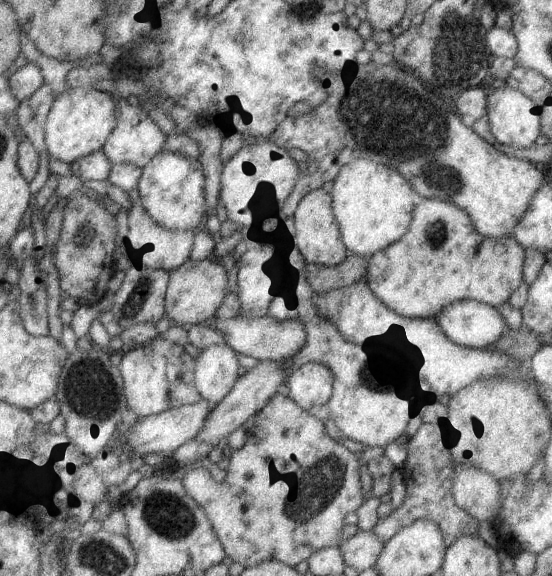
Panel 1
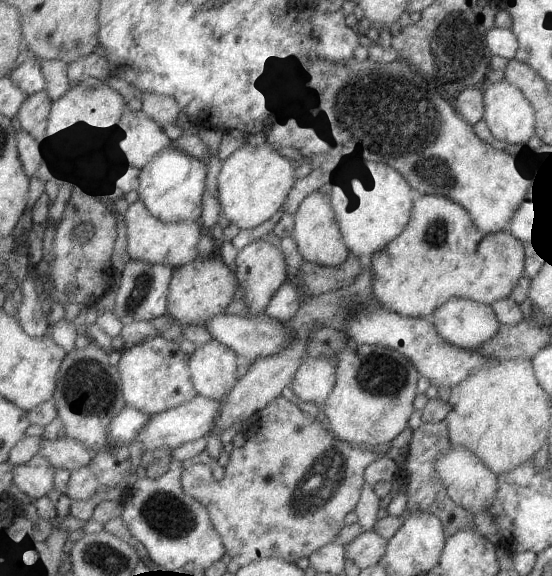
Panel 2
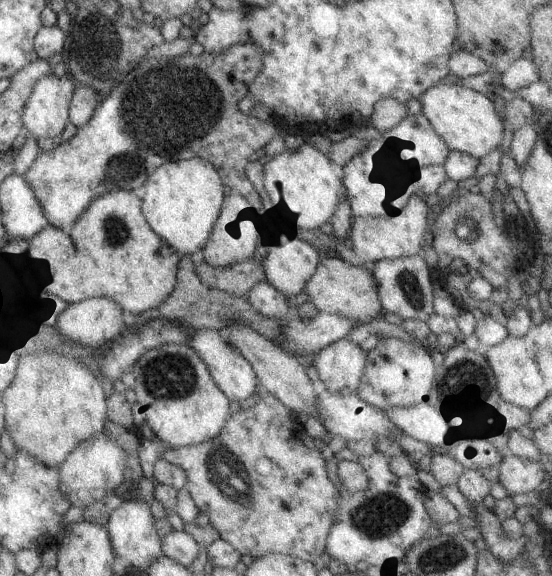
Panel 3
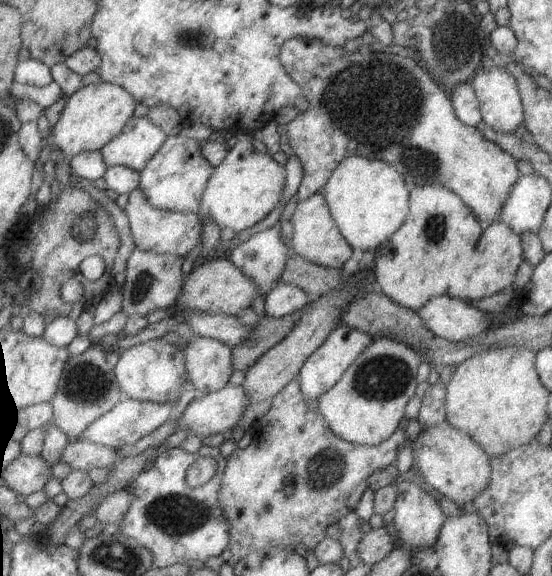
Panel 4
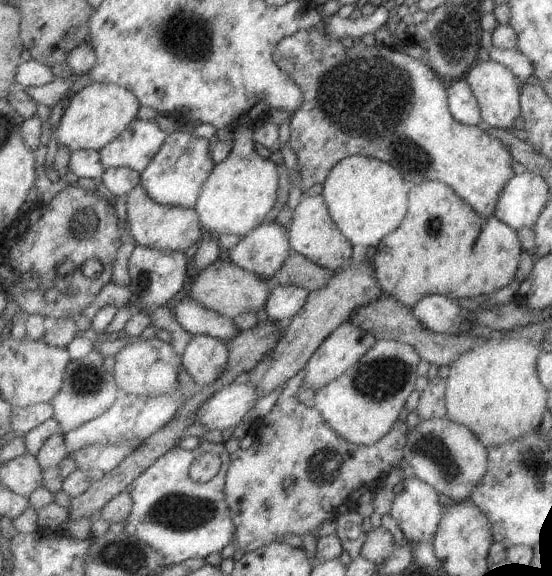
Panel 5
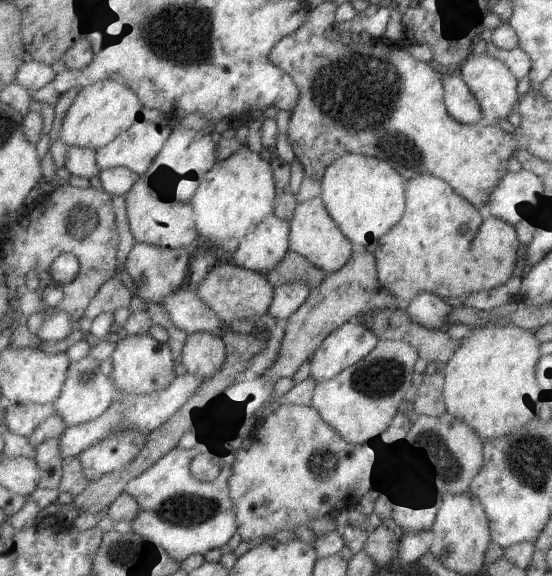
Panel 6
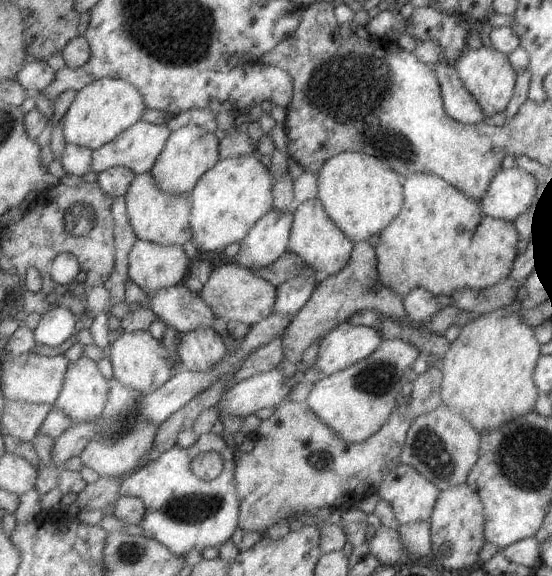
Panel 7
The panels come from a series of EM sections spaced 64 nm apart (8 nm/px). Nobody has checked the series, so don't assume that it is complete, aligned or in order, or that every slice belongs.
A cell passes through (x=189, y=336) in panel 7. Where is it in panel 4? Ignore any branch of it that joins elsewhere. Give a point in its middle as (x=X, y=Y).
(x=211, y=364)

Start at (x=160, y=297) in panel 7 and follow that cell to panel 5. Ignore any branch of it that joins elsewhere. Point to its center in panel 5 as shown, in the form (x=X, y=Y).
(x=196, y=320)

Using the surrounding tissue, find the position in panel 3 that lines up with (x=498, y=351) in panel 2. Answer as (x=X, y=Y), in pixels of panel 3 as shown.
(x=53, y=351)

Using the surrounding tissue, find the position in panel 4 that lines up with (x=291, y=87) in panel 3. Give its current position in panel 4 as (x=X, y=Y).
(x=260, y=87)

